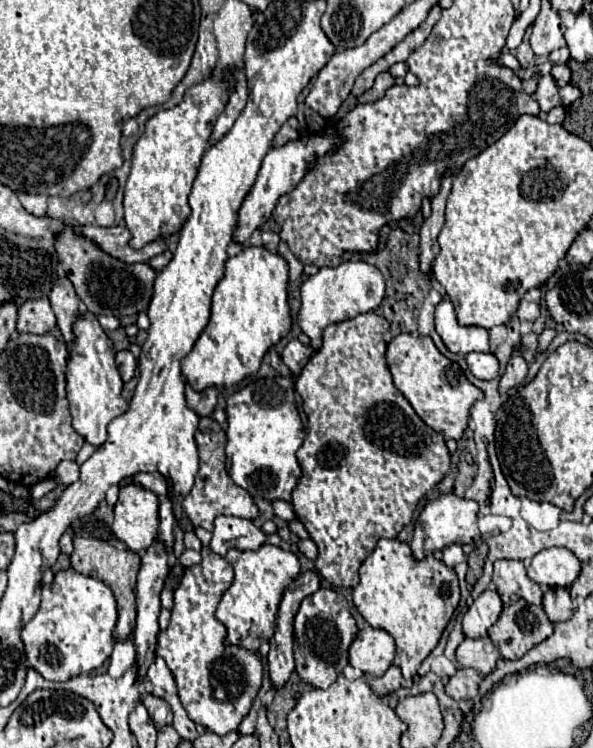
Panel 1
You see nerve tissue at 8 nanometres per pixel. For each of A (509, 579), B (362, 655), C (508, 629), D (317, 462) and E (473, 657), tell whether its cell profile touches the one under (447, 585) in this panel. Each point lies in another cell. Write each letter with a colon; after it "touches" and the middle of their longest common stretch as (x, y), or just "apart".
A: apart
B: touches (389, 635)
C: apart
D: touches (368, 555)
E: apart

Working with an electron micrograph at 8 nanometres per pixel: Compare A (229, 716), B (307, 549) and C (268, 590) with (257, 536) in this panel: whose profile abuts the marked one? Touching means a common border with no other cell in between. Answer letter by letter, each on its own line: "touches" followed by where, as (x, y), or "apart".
A: touches (211, 548)
B: apart
C: touches (246, 549)

